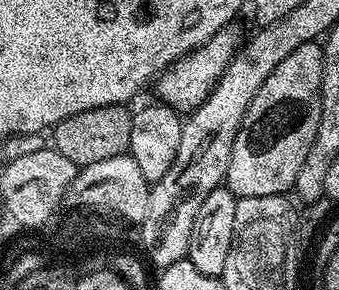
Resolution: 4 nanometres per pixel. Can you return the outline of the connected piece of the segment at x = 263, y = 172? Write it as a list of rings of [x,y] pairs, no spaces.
[[[304,43],[296,47],[296,51],[264,79],[264,87],[256,91],[232,143],[224,182],[235,197],[281,197],[297,186],[297,175],[312,148],[320,122],[323,62],[321,44]]]

